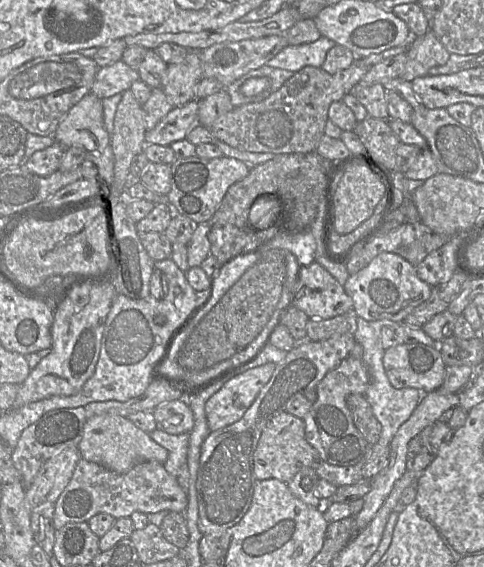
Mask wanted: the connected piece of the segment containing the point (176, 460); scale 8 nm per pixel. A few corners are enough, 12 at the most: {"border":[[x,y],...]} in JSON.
{"border":[[155,429],[149,435],[168,451],[163,466],[177,477],[187,465],[189,434]]}

